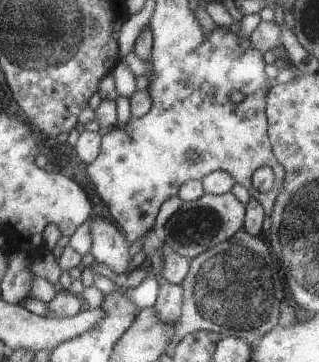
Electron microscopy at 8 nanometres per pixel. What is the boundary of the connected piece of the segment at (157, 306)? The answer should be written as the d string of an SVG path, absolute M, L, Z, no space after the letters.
M156 275L156 279L159 288L153 310L155 310L157 318L161 318L161 322L173 324L181 314L183 289L180 285L167 282L161 275Z

